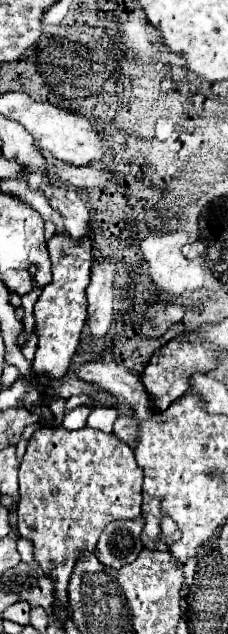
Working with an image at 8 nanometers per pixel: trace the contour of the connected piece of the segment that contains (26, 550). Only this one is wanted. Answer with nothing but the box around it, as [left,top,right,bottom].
[16,536,34,562]

